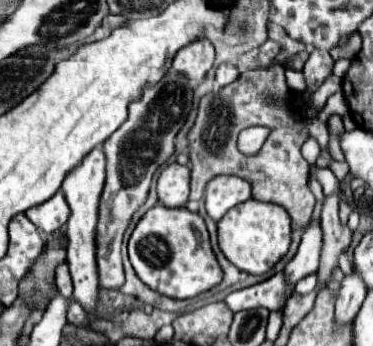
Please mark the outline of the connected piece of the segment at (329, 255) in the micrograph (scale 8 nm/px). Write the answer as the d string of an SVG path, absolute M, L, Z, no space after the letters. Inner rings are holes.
M327 195L321 211L321 227L323 227L323 251L321 251L321 265L319 265L319 285L327 281L331 269L337 267L337 259L345 247L351 243L349 227L339 223L339 199L341 195Z

